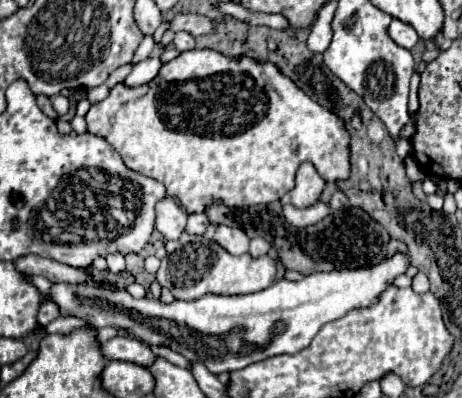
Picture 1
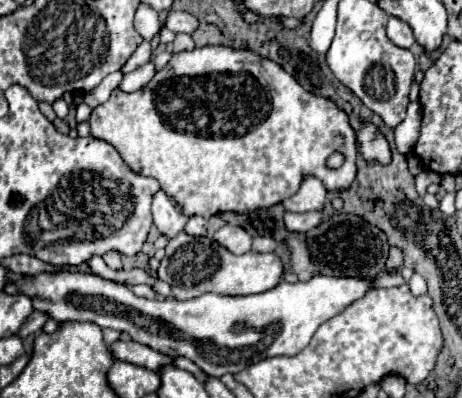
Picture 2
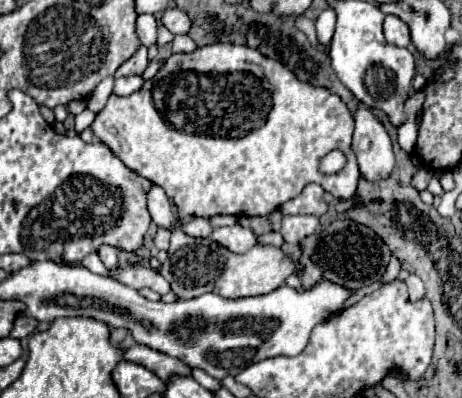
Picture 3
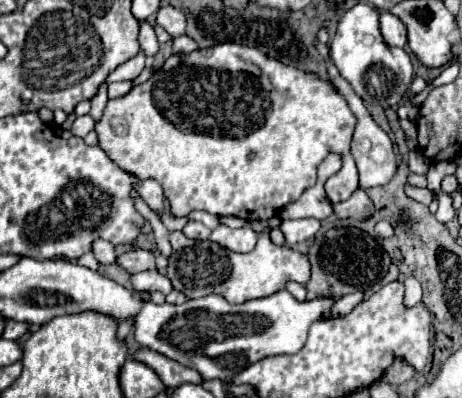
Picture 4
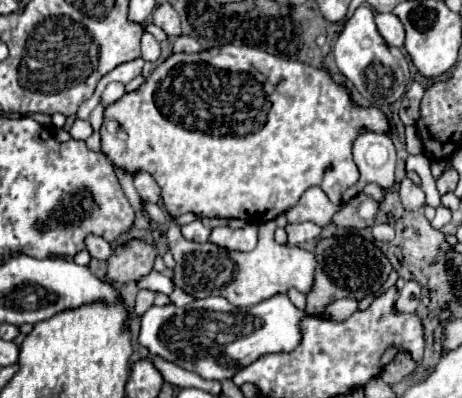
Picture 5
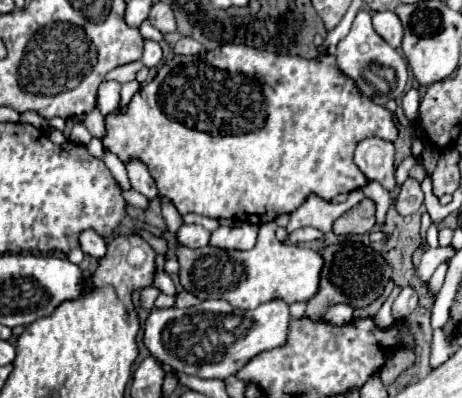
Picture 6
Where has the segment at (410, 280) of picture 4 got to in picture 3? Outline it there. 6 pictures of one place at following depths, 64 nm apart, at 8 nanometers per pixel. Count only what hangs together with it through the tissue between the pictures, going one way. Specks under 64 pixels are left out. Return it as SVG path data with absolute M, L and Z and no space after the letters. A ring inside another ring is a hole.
M410 274L410 276L408 276L408 280L406 280L406 284L408 284L410 300L418 300L418 298L422 298L422 296L424 296L424 282L422 282L416 274Z

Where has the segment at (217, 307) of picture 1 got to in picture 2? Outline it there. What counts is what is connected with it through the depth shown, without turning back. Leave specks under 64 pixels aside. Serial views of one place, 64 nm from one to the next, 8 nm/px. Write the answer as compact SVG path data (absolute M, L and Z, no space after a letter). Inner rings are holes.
M62 270L24 278L6 286L6 292L30 296L36 310L48 312L58 322L94 322L100 328L126 332L132 340L166 356L186 356L206 374L220 378L226 372L236 374L270 356L296 356L310 344L322 322L338 316L374 288L376 280L316 274L308 282L290 284L282 280L276 288L252 296L202 294L180 302L136 298L124 284L94 274Z

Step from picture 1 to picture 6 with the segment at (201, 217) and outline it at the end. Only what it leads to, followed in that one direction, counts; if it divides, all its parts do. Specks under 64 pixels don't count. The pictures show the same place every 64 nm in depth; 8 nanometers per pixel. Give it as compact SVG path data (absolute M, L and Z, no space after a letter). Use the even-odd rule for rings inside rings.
M182 224L182 228L178 230L178 240L180 244L190 248L202 248L210 240L210 232L198 224Z

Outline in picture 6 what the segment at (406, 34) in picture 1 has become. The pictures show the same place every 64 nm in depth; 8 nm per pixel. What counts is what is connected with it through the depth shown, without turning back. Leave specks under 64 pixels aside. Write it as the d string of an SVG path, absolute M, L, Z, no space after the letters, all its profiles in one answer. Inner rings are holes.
M376 12L372 16L372 24L374 30L394 48L400 48L402 44L402 36L404 36L404 28L400 24L400 18L394 12Z

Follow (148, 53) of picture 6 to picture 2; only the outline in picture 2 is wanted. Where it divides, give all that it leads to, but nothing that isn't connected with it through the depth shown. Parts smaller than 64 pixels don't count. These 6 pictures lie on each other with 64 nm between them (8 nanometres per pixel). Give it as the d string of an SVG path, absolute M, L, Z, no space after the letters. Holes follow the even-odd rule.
M140 4L134 16L134 26L144 40L152 40L154 34L160 30L160 16L154 8L148 8L148 4Z

